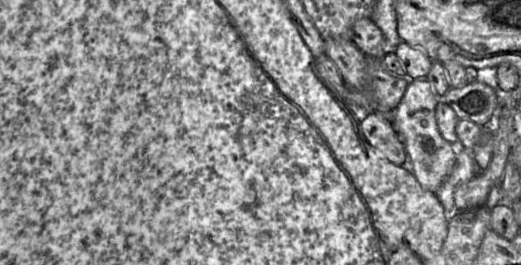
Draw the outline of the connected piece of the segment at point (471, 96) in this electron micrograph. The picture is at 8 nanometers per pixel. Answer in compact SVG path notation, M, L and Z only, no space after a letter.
M474 82L461 88L450 87L438 102L449 105L459 119L469 120L481 127L493 123L493 115L499 105L501 90L486 82Z

